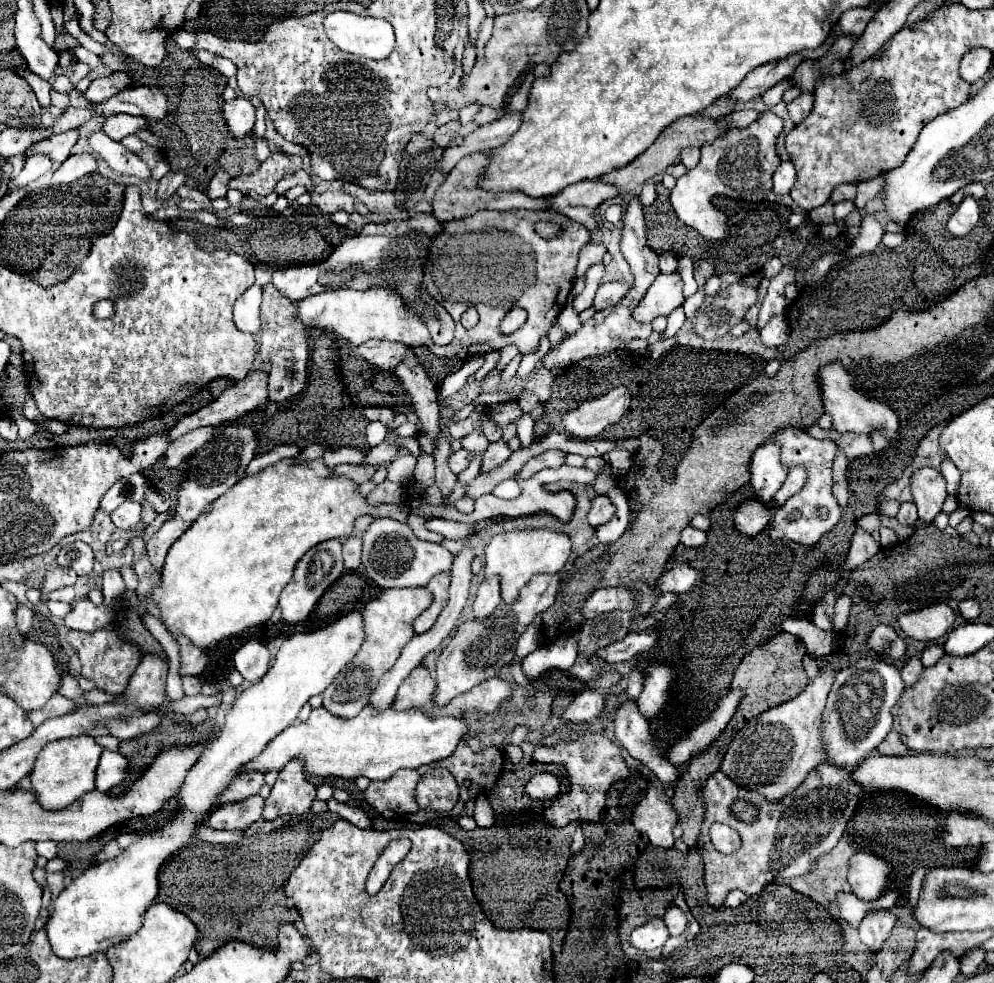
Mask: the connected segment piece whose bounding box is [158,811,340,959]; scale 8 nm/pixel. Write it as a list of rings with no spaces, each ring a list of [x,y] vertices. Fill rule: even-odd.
[[[308,813],[292,817],[280,829],[266,835],[244,837],[236,845],[192,843],[180,849],[160,869],[158,901],[182,911],[200,931],[194,949],[202,959],[210,957],[218,947],[230,941],[242,941],[254,947],[278,947],[278,929],[284,923],[294,923],[294,915],[286,909],[284,887],[292,869],[310,851],[312,843],[326,827],[340,819],[338,813]]]

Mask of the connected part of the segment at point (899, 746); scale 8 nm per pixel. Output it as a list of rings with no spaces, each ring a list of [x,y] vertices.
[[[892,729],[892,731],[888,733],[888,737],[882,741],[882,745],[878,747],[878,751],[884,753],[884,755],[904,755],[904,753],[908,753],[908,749],[904,747],[898,731],[894,731],[894,729]]]

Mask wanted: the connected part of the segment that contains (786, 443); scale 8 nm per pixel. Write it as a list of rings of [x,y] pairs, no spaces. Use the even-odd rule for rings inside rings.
[[[784,427],[784,429],[776,431],[774,435],[770,435],[768,443],[778,443],[780,445],[780,461],[786,469],[792,469],[792,467],[804,467],[806,469],[806,485],[796,495],[792,495],[782,507],[776,509],[776,513],[770,519],[768,535],[774,541],[776,539],[790,539],[794,543],[810,543],[812,545],[826,531],[830,531],[842,515],[842,509],[838,507],[838,503],[836,503],[836,499],[832,497],[832,491],[830,491],[836,443],[828,441],[828,439],[816,439],[808,431],[794,429],[794,427]],[[816,507],[826,507],[828,509],[826,521],[822,521],[814,515]]]

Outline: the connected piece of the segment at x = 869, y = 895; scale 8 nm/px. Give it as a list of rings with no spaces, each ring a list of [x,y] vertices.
[[[854,851],[848,867],[848,883],[858,899],[874,903],[886,893],[890,873],[892,865],[886,859],[868,851]]]

